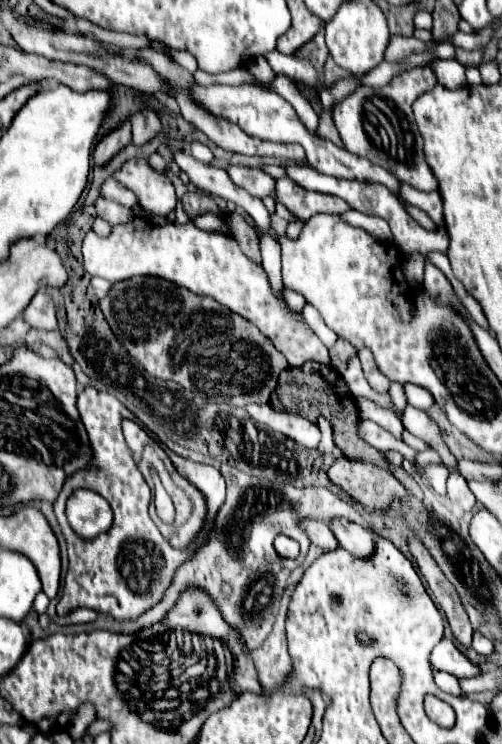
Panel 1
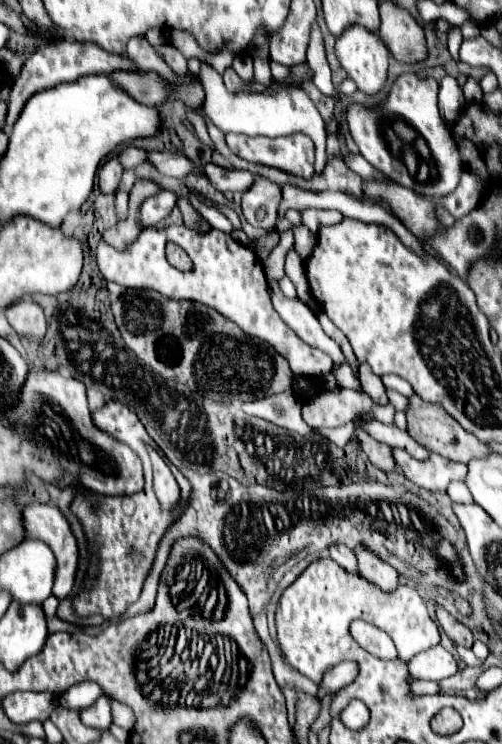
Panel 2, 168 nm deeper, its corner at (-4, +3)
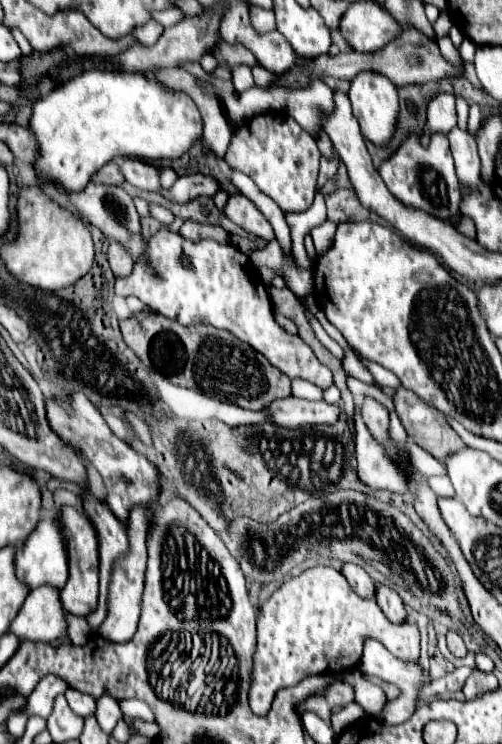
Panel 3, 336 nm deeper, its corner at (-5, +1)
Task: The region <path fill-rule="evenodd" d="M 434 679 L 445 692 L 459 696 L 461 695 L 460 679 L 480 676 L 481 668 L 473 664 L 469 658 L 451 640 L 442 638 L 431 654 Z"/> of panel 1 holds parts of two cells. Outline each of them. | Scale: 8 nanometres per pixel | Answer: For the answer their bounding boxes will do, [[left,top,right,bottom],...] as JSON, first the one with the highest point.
[[431,637,481,679],[434,670,462,695]]

